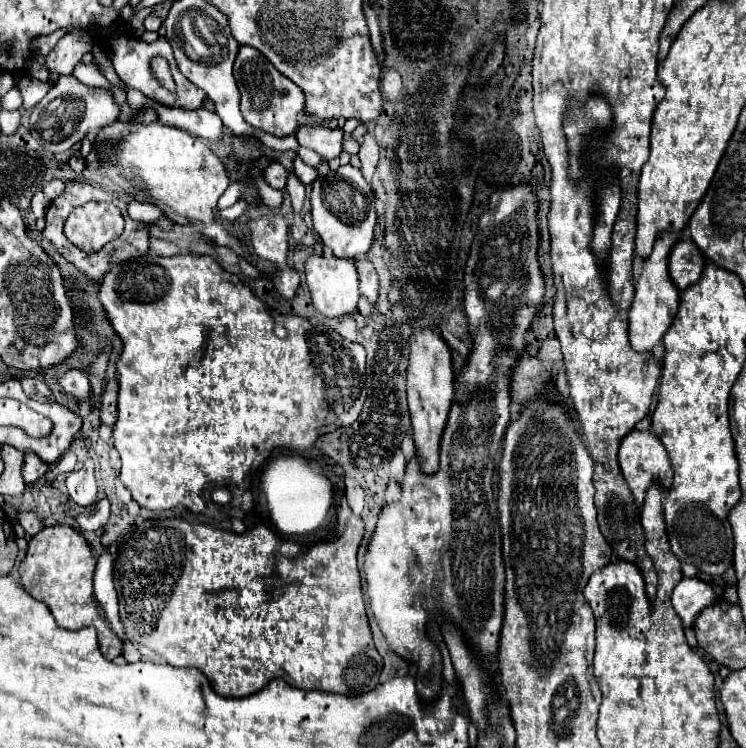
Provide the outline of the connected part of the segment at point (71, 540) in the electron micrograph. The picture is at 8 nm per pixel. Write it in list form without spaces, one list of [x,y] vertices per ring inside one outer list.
[[[47,526],[29,542],[27,556],[19,564],[21,586],[35,598],[49,606],[57,624],[67,630],[79,630],[85,626],[97,628],[99,648],[107,660],[121,656],[123,642],[109,632],[109,624],[105,624],[105,616],[101,616],[101,608],[97,608],[97,600],[93,600],[93,572],[97,558],[91,552],[89,542],[71,526]]]

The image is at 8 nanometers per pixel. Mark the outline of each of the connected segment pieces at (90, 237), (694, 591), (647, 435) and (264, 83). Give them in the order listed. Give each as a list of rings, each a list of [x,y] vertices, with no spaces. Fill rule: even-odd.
[[[89,202],[75,208],[63,228],[67,240],[83,252],[99,252],[123,232],[123,216],[111,202]]]
[[[683,578],[671,594],[671,604],[677,616],[681,618],[683,628],[691,628],[699,612],[709,604],[715,604],[717,600],[719,596],[715,588],[709,582],[703,582],[699,578]]]
[[[631,430],[619,446],[619,466],[623,476],[635,496],[635,504],[641,510],[647,486],[653,480],[661,480],[669,488],[671,480],[671,462],[665,446],[655,432]]]
[[[241,46],[235,60],[233,76],[239,84],[241,114],[245,122],[249,122],[255,130],[269,132],[277,138],[289,136],[297,130],[297,124],[299,124],[297,118],[305,110],[305,94],[287,76],[277,72],[277,68],[261,52],[257,52],[251,46]]]

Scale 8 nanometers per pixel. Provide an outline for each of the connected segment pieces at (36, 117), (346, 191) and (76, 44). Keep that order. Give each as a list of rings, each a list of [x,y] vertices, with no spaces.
[[[59,76],[49,94],[33,108],[29,118],[31,136],[49,152],[67,152],[79,144],[89,130],[109,126],[117,122],[121,106],[109,88],[93,88],[81,84],[75,76]]]
[[[351,164],[339,166],[337,172],[329,172],[325,178],[317,178],[311,184],[311,216],[313,230],[321,238],[321,242],[333,250],[339,258],[357,258],[369,252],[377,214],[375,214],[375,196],[371,186],[365,182],[361,170]]]
[[[87,32],[65,34],[47,56],[47,66],[57,74],[71,74],[83,54],[91,52],[91,36]]]

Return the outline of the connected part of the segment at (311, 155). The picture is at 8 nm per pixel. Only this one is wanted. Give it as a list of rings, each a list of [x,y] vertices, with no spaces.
[[[299,148],[297,154],[299,154],[299,158],[301,158],[305,164],[309,164],[309,166],[313,166],[313,168],[317,168],[317,166],[323,162],[323,158],[319,158],[313,150],[307,150],[307,148]]]

